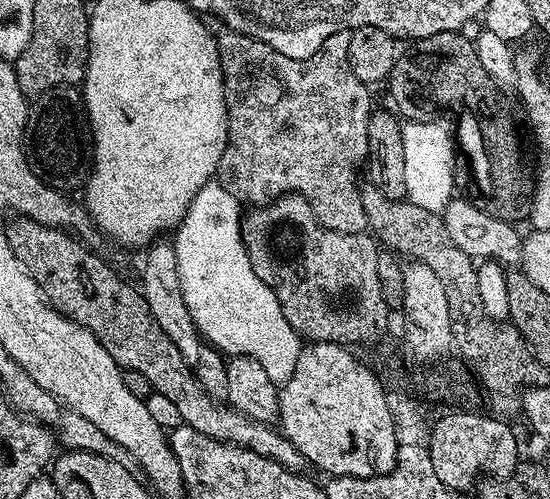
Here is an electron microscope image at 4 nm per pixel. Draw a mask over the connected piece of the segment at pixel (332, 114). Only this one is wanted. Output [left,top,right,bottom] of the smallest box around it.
[206,18,372,234]

